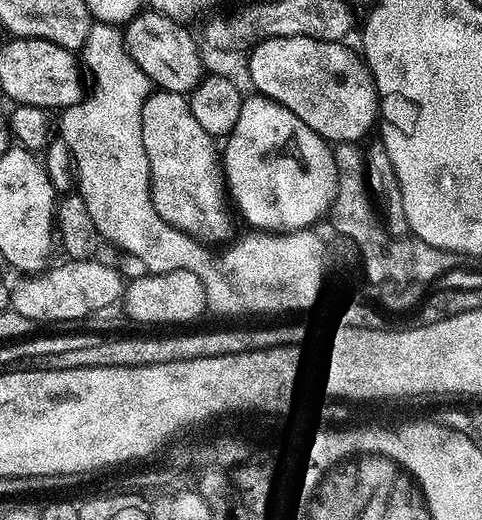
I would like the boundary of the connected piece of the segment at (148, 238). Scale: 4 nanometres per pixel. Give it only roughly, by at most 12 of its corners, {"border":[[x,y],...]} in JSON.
{"border":[[93,23],[94,86],[63,109],[76,190],[105,243],[150,262],[211,251],[152,204],[142,104],[154,87],[123,31]]}

